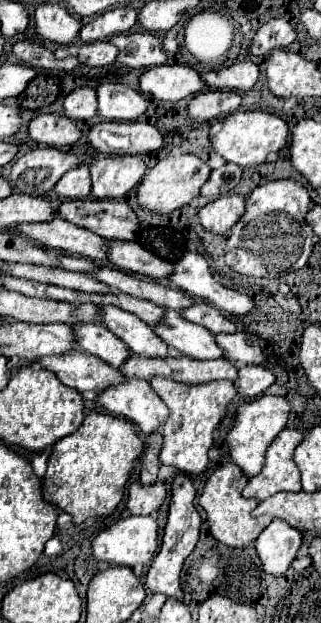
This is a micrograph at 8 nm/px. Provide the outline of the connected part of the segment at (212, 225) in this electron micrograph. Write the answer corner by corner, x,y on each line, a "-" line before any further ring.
224,194
218,200
206,204
200,212
200,224
214,232
214,234
226,234
236,222
238,218
242,218
244,214
244,198
238,194

